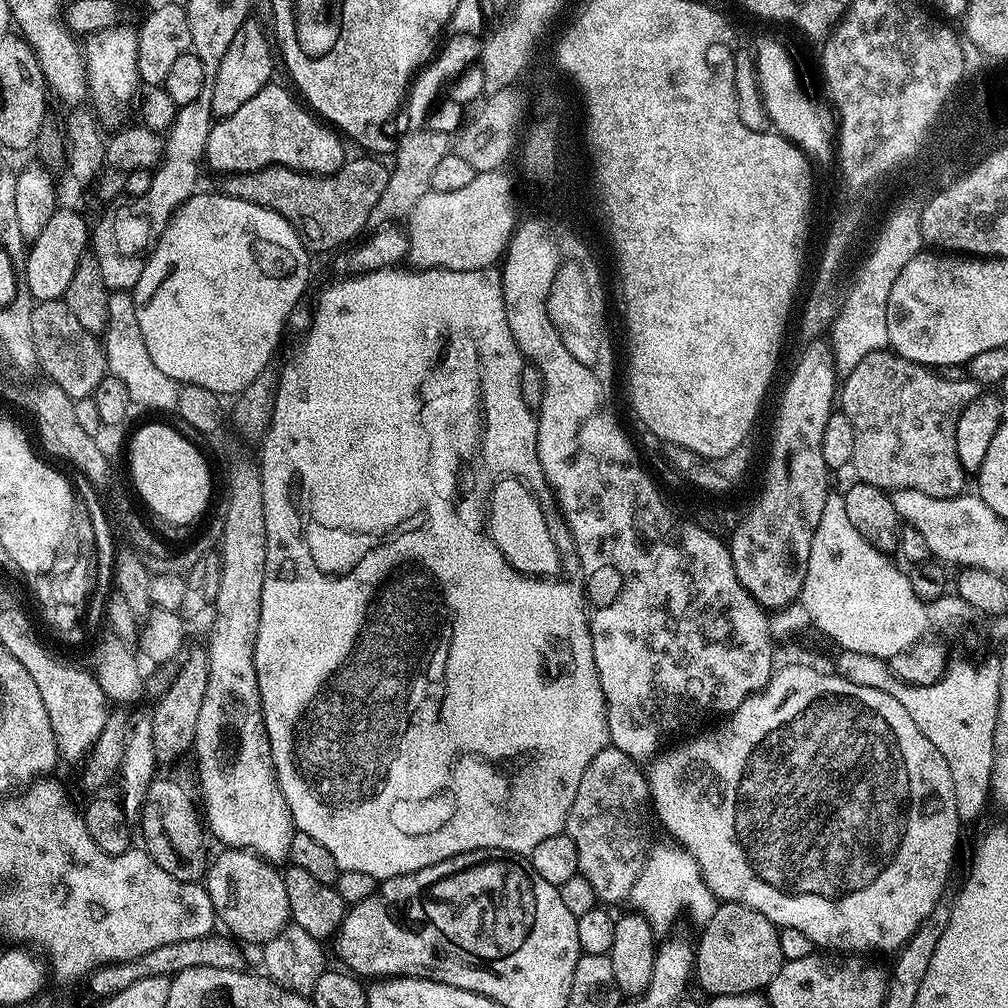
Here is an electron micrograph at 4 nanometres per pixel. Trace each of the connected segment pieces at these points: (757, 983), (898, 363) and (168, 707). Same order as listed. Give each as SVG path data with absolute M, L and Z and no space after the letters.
M721 903L714 910L707 924L703 925L700 945L694 948L694 980L700 983L700 988L708 992L709 997L759 993L767 989L768 984L778 974L785 958L780 945L780 928L766 918L766 914L758 914L758 910L750 910L745 904Z
M885 350L866 354L866 358L854 366L852 373L843 377L838 392L838 408L846 414L846 418L850 418L850 426L854 426L854 458L850 468L856 471L854 476L857 481L885 490L920 490L933 498L942 499L959 496L965 491L966 473L956 453L958 418L962 418L962 410L966 410L966 406L981 395L982 388L967 378L947 380L936 372L939 371Z
M192 648L188 652L188 661L181 666L176 677L169 679L168 687L159 693L160 701L152 708L150 719L154 734L154 754L157 765L172 764L179 756L193 751L198 730L198 713L202 711L202 697L206 694L208 681L208 649Z

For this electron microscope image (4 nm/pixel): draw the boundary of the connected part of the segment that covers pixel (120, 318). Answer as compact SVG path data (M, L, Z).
M126 290L113 291L108 297L107 326L102 334L105 365L109 375L122 379L130 392L130 398L135 407L150 410L173 411L177 406L174 396L166 398L166 392L173 393L175 381L166 378L151 361L146 342L143 341L142 330L138 327L138 316L135 313L132 295Z

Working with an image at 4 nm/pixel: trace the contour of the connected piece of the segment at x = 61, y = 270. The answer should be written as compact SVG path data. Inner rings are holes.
M57 207L50 222L46 222L46 227L42 229L42 234L35 236L27 249L23 275L29 283L32 299L36 302L61 299L66 286L70 286L70 278L74 278L74 270L78 270L78 262L89 248L90 224L84 221L83 214L72 208Z

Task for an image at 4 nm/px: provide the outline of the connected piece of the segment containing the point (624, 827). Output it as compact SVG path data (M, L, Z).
M606 747L594 754L594 762L586 766L582 782L578 782L578 794L574 794L574 806L570 806L567 834L574 838L578 850L578 873L590 882L597 901L613 906L636 881L636 875L642 870L644 861L650 851L648 844L648 816L650 820L650 797L648 794L648 777L645 769L635 760L631 760L622 750Z

